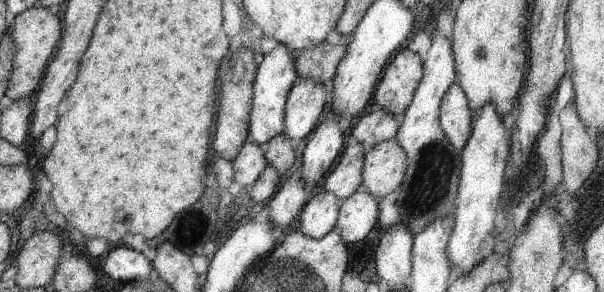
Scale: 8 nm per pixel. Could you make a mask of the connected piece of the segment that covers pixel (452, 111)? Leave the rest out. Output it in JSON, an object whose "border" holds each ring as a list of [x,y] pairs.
{"border":[[[456,84],[448,92],[448,99],[444,99],[444,131],[448,131],[448,139],[452,145],[462,152],[464,146],[470,141],[474,132],[473,111],[470,99],[463,87]]]}

